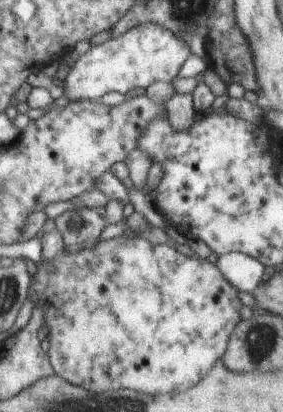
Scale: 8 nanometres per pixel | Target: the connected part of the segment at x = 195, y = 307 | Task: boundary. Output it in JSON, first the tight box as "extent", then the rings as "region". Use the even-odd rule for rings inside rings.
{"extent":[28,234,247,394],"region":[[[124,234],[111,240],[98,242],[94,246],[81,250],[64,249],[50,259],[38,261],[36,272],[31,277],[28,297],[31,299],[32,308],[43,309],[43,319],[47,328],[46,339],[49,342],[49,356],[54,374],[69,384],[76,384],[86,388],[94,394],[106,394],[108,391],[127,389],[144,394],[168,394],[168,392],[184,392],[194,386],[202,376],[212,368],[227,351],[228,340],[234,334],[236,322],[241,322],[239,309],[242,303],[247,302],[246,296],[239,294],[218,271],[218,268],[206,259],[190,258],[164,243],[157,246],[136,234]]]}

